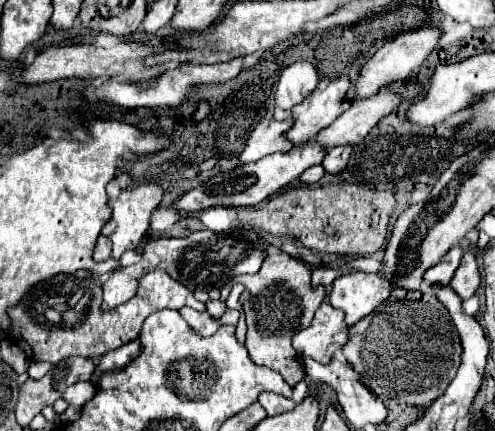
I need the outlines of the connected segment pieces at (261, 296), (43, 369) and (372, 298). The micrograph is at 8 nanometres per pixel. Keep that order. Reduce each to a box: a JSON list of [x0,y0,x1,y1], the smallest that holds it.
[[233,254,325,386],[27,362,51,380],[331,272,393,326]]

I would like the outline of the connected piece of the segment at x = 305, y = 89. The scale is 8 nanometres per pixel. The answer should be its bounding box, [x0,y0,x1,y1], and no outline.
[275,62,317,110]

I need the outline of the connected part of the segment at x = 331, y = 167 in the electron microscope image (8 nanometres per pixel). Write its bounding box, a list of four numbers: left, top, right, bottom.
[321,146,351,174]

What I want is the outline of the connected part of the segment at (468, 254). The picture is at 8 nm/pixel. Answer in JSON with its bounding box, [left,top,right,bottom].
[449,240,479,298]

